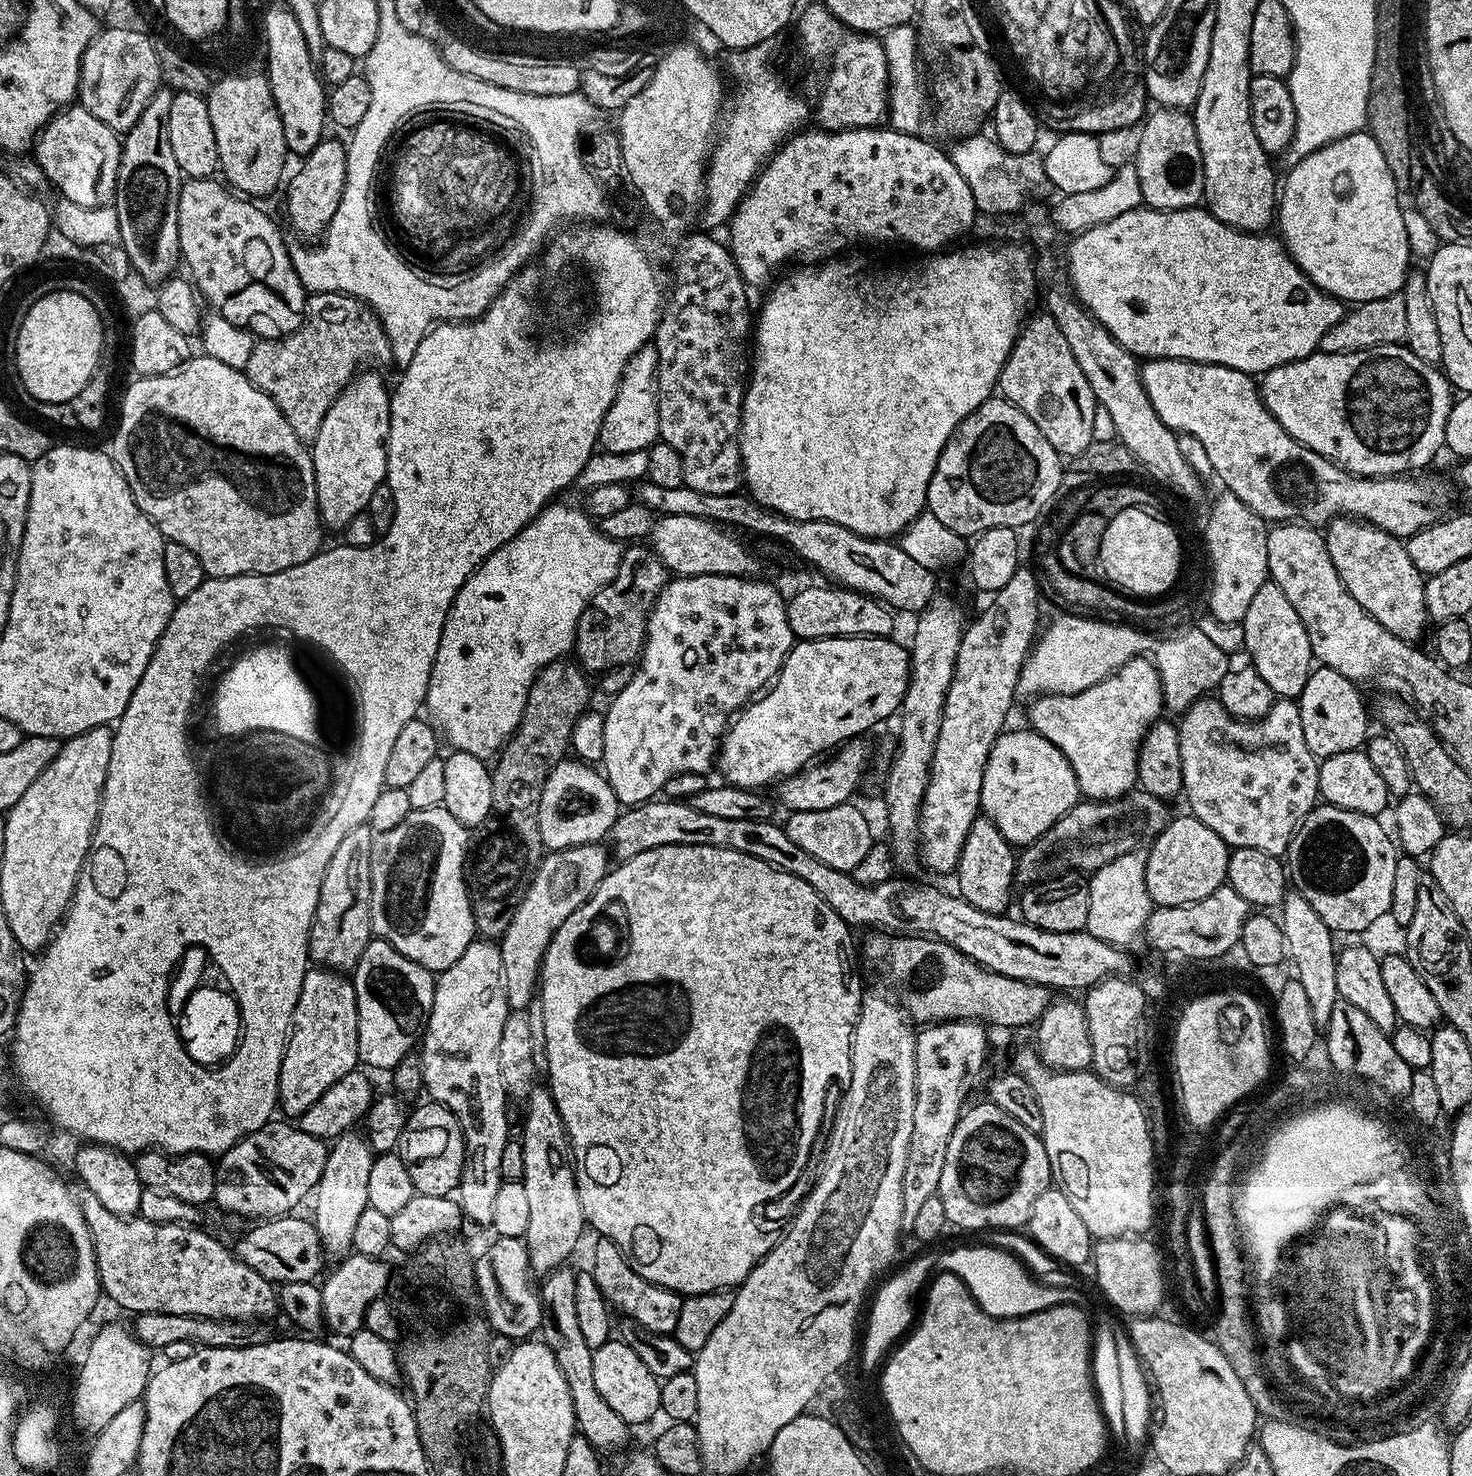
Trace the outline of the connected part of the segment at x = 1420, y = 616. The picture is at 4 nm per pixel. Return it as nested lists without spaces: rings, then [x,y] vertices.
[[[1341,516],[1327,525],[1326,550],[1330,550],[1330,562],[1338,570],[1338,578],[1354,594],[1354,602],[1374,617],[1390,634],[1400,640],[1416,642],[1430,624],[1426,598],[1425,577],[1410,562],[1410,554],[1404,549],[1404,540],[1383,532],[1366,520]]]

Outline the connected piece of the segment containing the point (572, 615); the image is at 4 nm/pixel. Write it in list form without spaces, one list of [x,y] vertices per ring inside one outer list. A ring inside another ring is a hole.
[[[553,502],[540,511],[535,518],[529,522],[520,533],[510,542],[506,542],[494,554],[490,554],[466,578],[466,582],[458,590],[454,602],[448,611],[446,622],[442,626],[442,638],[438,642],[438,654],[434,658],[432,673],[428,676],[428,695],[426,697],[426,712],[430,717],[431,723],[438,729],[439,735],[444,736],[453,745],[451,746],[457,752],[474,754],[474,758],[485,762],[491,761],[499,753],[500,749],[507,744],[516,727],[520,724],[520,719],[524,713],[524,707],[528,701],[528,690],[536,682],[536,676],[548,664],[555,660],[567,657],[573,651],[576,643],[576,627],[582,618],[584,608],[592,600],[593,594],[602,590],[616,576],[616,571],[620,565],[622,548],[615,540],[604,535],[599,527],[594,523],[593,517],[589,516],[583,507],[571,508],[568,504]]]

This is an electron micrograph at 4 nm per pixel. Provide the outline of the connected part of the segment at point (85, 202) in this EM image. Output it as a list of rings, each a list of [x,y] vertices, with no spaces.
[[[69,106],[56,113],[52,121],[40,129],[34,141],[34,160],[44,172],[45,181],[53,184],[63,199],[78,202],[78,206],[103,208],[111,205],[116,195],[121,143],[115,130],[94,118],[90,110]]]

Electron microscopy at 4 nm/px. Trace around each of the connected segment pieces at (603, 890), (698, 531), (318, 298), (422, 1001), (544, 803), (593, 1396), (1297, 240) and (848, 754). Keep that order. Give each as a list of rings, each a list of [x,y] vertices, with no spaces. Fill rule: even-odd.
[[[675,844],[674,846],[658,846],[654,850],[646,850],[634,858],[617,863],[605,876],[604,881],[592,892],[592,897],[583,904],[574,914],[558,926],[554,938],[544,955],[544,961],[540,964],[540,976],[538,979],[538,997],[542,1002],[542,1010],[545,1011],[546,1026],[546,1052],[549,1054],[549,1072],[546,1077],[547,1087],[552,1093],[554,1102],[558,1106],[558,1114],[562,1114],[562,1122],[568,1131],[568,1142],[572,1145],[572,1159],[576,1170],[576,1188],[578,1198],[582,1202],[585,1221],[592,1225],[594,1230],[600,1232],[605,1240],[613,1240],[624,1252],[624,1257],[632,1263],[632,1268],[642,1278],[654,1282],[660,1288],[669,1288],[672,1292],[680,1293],[681,1297],[693,1296],[694,1294],[706,1294],[707,1292],[722,1292],[735,1290],[744,1283],[744,1280],[754,1270],[754,1266],[764,1255],[776,1245],[777,1233],[763,1232],[760,1224],[752,1215],[763,1204],[784,1196],[800,1180],[808,1159],[812,1156],[812,1147],[816,1144],[816,1135],[820,1132],[820,1123],[824,1120],[824,1099],[828,1096],[828,1087],[832,1080],[841,1080],[841,1085],[848,1085],[852,1081],[852,1030],[856,1026],[856,1018],[860,1015],[859,995],[852,993],[848,985],[848,968],[844,965],[844,943],[848,940],[848,923],[843,916],[839,916],[829,904],[821,898],[818,890],[802,878],[794,874],[786,874],[782,869],[770,866],[750,854],[742,854],[738,850],[726,850],[718,846],[686,846]],[[592,928],[621,928],[624,933],[619,936],[612,932],[608,936],[608,948],[616,952],[620,948],[619,940],[624,943],[624,953],[613,964],[596,964],[600,956],[592,952]]]
[[[686,514],[661,515],[652,525],[650,547],[669,573],[676,576],[755,577],[760,564],[755,554],[735,535],[739,536],[714,520]]]
[[[318,292],[307,297],[306,315],[296,331],[278,340],[257,339],[253,343],[250,362],[242,371],[282,410],[290,430],[310,446],[330,406],[334,406],[352,377],[371,365],[371,360],[376,364],[393,363],[392,344],[375,312],[363,300],[345,292]]]
[[[384,940],[368,941],[354,969],[358,1010],[358,1060],[372,1068],[397,1068],[417,1047],[432,1013],[436,993],[433,973],[406,958]]]
[[[565,758],[552,767],[540,793],[538,826],[544,847],[555,850],[603,841],[611,833],[621,811],[620,799],[614,794],[603,771],[597,770],[591,763]]]
[[[561,1266],[552,1269],[543,1277],[544,1285],[541,1283],[538,1288],[540,1309],[544,1311],[539,1335],[543,1344],[553,1352],[566,1382],[569,1383],[579,1435],[589,1440],[597,1450],[620,1448],[628,1440],[630,1425],[622,1418],[618,1418],[618,1414],[614,1414],[610,1406],[606,1406],[602,1394],[598,1394],[598,1389],[594,1386],[593,1350],[582,1338],[581,1327],[578,1326],[577,1302],[574,1298],[576,1275],[575,1268]]]
[[[1367,130],[1355,132],[1330,142],[1306,158],[1295,161],[1291,167],[1278,192],[1278,236],[1295,264],[1323,292],[1341,302],[1352,300],[1351,303],[1357,305],[1397,295],[1410,271],[1404,208],[1390,166],[1386,166],[1386,158],[1382,158],[1382,150],[1378,150],[1378,142],[1372,133]]]
[[[854,736],[832,755],[827,757],[829,760],[825,764],[816,762],[801,768],[793,776],[784,777],[775,785],[777,796],[775,799],[777,801],[780,799],[792,812],[830,810],[839,804],[849,803],[853,799],[856,787],[860,784],[860,779],[864,776],[864,771],[868,768],[868,759],[872,756],[872,744],[864,736]]]

